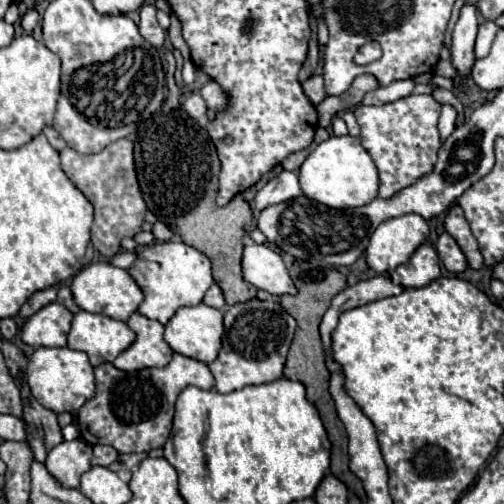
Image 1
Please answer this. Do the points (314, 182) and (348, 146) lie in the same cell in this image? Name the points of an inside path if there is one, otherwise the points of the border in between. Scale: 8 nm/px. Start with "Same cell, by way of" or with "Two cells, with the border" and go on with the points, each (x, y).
Same cell, by way of (325, 185)

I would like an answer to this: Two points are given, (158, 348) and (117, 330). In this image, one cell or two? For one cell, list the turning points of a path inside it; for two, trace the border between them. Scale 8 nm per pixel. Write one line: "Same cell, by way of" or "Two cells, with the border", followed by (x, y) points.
Two cells, with the border (112, 363), (120, 353), (126, 351), (136, 340), (136, 333), (128, 327), (127, 322)

